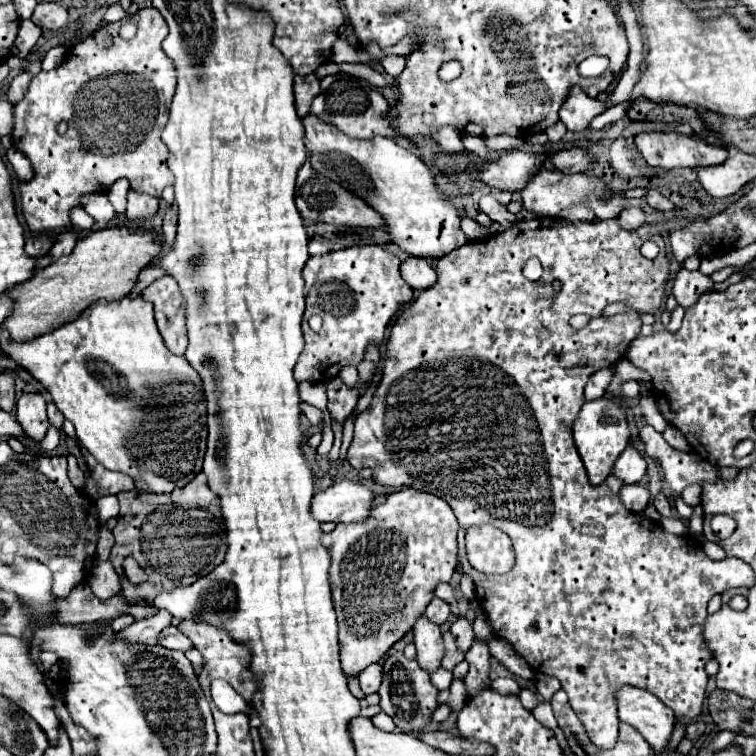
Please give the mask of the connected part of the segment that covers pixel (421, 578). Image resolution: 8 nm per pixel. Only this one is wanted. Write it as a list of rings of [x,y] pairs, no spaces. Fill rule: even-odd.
[[[406,487],[380,495],[370,519],[362,523],[338,523],[332,533],[322,537],[324,547],[330,549],[332,555],[330,585],[340,629],[340,661],[346,675],[358,675],[358,671],[376,663],[400,637],[404,637],[414,625],[414,619],[424,613],[434,597],[436,585],[450,581],[458,563],[456,533],[458,521],[444,499]]]

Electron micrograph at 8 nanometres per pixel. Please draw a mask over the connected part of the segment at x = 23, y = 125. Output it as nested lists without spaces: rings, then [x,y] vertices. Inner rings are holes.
[[[140,9],[138,11],[138,31],[132,39],[122,39],[120,37],[120,27],[122,23],[108,23],[104,27],[100,27],[96,33],[88,35],[84,41],[76,43],[74,47],[68,49],[66,53],[66,59],[52,71],[40,71],[38,75],[32,77],[30,85],[28,85],[28,91],[24,95],[22,101],[14,103],[14,131],[12,131],[12,145],[22,151],[30,163],[32,163],[32,169],[34,169],[34,177],[32,181],[20,181],[20,201],[22,201],[22,213],[24,213],[24,219],[28,223],[28,229],[32,233],[46,233],[46,231],[70,231],[72,229],[72,219],[70,219],[70,211],[74,207],[80,207],[80,199],[82,195],[86,193],[102,193],[102,191],[108,191],[112,187],[114,181],[126,177],[130,181],[130,189],[132,191],[138,191],[138,193],[146,193],[146,195],[152,195],[152,197],[160,197],[164,187],[172,185],[174,183],[174,175],[172,171],[168,169],[166,161],[168,161],[168,147],[162,143],[162,131],[168,123],[168,109],[170,109],[170,103],[172,103],[172,95],[176,91],[176,67],[172,63],[172,59],[164,53],[162,49],[162,41],[166,39],[168,35],[168,25],[166,21],[162,19],[162,15],[156,11],[156,9]],[[106,35],[112,35],[114,37],[114,43],[112,47],[106,47],[104,45],[104,37]],[[66,121],[68,123],[68,131],[64,135],[60,135],[56,131],[58,123]]]

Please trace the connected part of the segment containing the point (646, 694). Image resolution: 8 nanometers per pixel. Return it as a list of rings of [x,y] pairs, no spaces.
[[[622,685],[614,699],[618,707],[618,719],[642,733],[654,751],[660,753],[674,729],[674,713],[650,691],[632,685]]]

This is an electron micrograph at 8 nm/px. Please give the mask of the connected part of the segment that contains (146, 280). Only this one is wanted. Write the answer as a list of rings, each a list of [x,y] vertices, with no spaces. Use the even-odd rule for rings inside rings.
[[[154,265],[145,268],[139,274],[138,281],[130,295],[136,297],[136,295],[139,295],[150,283],[162,277],[162,275],[166,275],[166,272]]]

